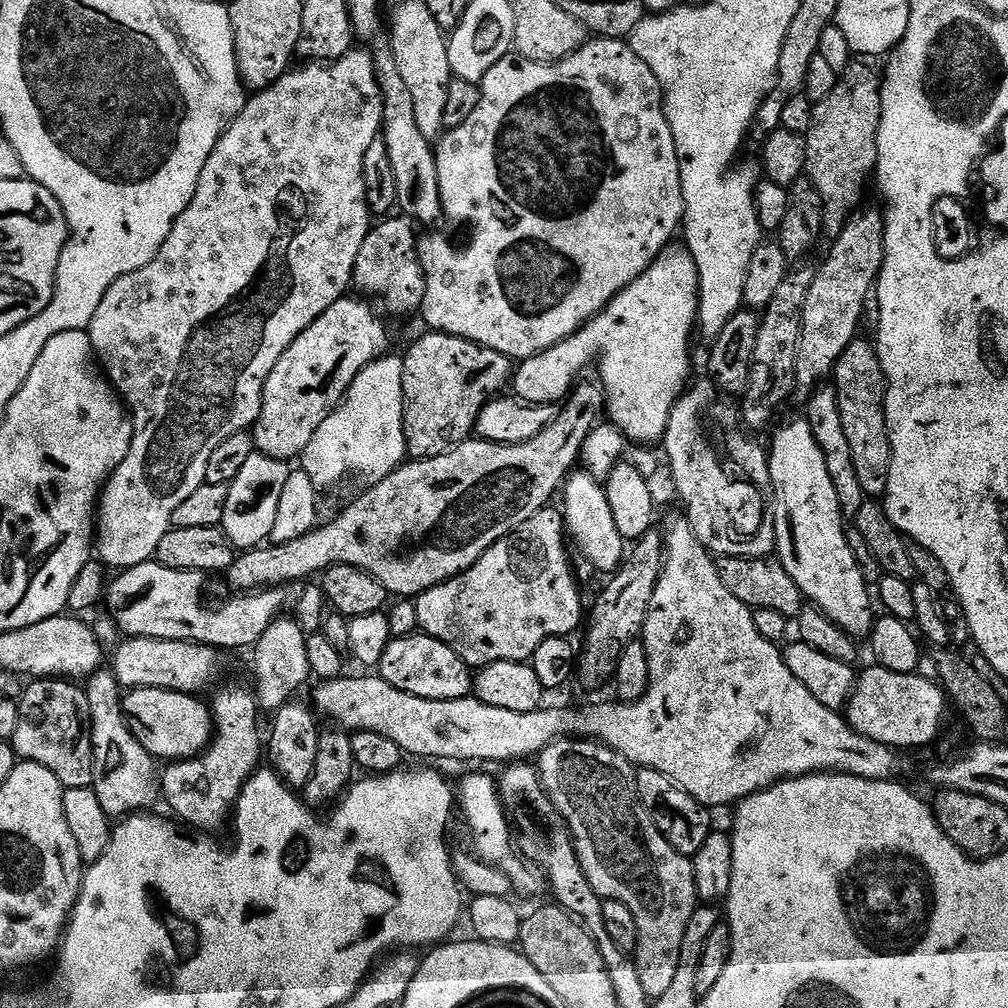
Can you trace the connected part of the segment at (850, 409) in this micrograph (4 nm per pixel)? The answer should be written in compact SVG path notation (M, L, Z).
M857 338L850 342L850 346L846 346L844 353L836 359L834 387L838 394L838 414L842 414L842 427L846 429L846 439L850 441L850 454L854 454L854 474L858 474L858 482L862 485L865 497L883 497L890 482L892 461L884 409L888 380L884 376L880 358L876 355L876 345L871 339Z

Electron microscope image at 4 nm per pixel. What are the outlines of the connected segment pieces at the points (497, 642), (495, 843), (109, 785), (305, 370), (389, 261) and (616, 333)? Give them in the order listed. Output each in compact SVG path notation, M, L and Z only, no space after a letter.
M549 506L538 510L538 514L526 518L522 526L494 542L494 546L485 550L478 562L474 562L474 566L438 586L427 588L415 597L419 631L450 646L450 650L454 650L454 654L462 657L473 670L494 662L531 661L534 650L538 650L538 646L542 646L546 638L571 637L572 631L580 624L584 604L580 601L580 588L572 577L572 564L564 549L564 513L557 509L555 512L554 509L555 507Z
M472 772L458 784L458 808L464 811L464 820L472 831L472 840L476 843L475 851L486 864L494 864L508 875L513 889L519 892L536 892L542 888L539 875L519 855L514 854L514 829L509 821L508 813L500 800L500 790L495 779L483 776L480 772Z
M101 666L86 680L86 691L92 715L92 765L94 778L91 788L102 802L102 810L110 818L124 818L129 814L140 814L162 796L161 773L156 772L158 761L134 738L124 717L124 698L118 678L111 667Z
M342 298L330 306L315 320L310 327L298 338L294 338L292 345L278 358L278 366L270 374L264 387L264 401L260 407L260 417L254 425L254 439L256 452L261 456L269 456L275 460L292 462L292 459L303 457L306 446L310 446L310 438L326 422L326 418L344 399L348 388L358 378L358 374L366 367L379 360L381 356L389 355L388 328L384 320L371 308L373 305L367 299L348 300Z
M392 214L373 223L366 234L366 242L362 242L362 250L358 250L358 258L354 262L352 284L360 291L357 293L373 301L381 300L396 316L408 316L411 312L419 313L424 306L426 282L420 265L420 256L416 252L417 243L417 225L403 215Z
M673 242L658 253L652 265L638 279L622 289L584 327L577 329L572 336L567 336L554 347L523 361L514 372L515 395L527 404L556 404L563 401L583 373L580 371L595 356L600 356L598 379L604 385L607 419L616 425L629 441L637 440L637 445L652 446L655 445L655 440L656 443L663 441L672 407L686 391L686 385L689 383L688 371L691 370L692 364L688 361L688 343L691 342L692 332L694 336L694 329L698 324L696 311L699 301L698 266L683 243Z

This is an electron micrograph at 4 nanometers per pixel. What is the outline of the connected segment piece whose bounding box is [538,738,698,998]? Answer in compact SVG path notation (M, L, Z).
M563 738L540 751L540 781L558 814L568 824L578 862L594 890L604 900L626 902L634 922L638 922L638 946L634 953L638 979L650 998L660 996L674 982L678 958L682 958L682 937L698 906L691 859L674 850L670 842L654 826L650 814L641 808L634 791L634 766L612 748L595 740Z

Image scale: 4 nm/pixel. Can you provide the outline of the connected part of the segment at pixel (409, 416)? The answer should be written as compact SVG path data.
M431 330L425 331L425 336L420 336L408 348L408 356L403 357L404 365L402 366L402 394L404 395L404 437L406 438L406 450L408 456L412 460L429 460L430 458L438 458L442 454L446 454L450 449L456 448L459 444L464 443L475 433L476 420L480 416L480 411L484 409L484 405L488 403L489 399L495 397L497 394L505 391L504 383L509 383L510 377L514 372L513 361L508 357L498 354L498 350L490 350L484 348L481 344L470 342L461 336L454 334L446 334L445 332L434 332Z

